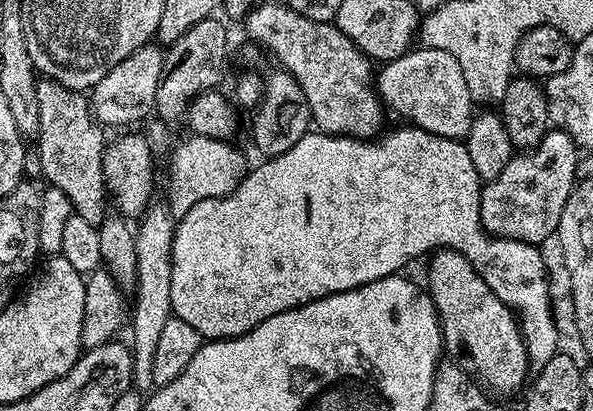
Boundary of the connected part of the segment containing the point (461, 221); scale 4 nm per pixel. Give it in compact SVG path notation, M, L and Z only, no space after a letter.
M415 127L396 129L393 133L385 132L375 139L361 139L359 137L336 137L332 133L309 131L305 133L290 151L277 157L261 160L261 165L249 168L240 186L232 194L222 198L204 199L195 203L186 215L176 221L176 237L172 240L172 311L175 316L182 318L194 331L198 331L201 338L213 341L223 341L226 337L241 337L248 333L258 323L270 319L270 315L278 315L282 311L290 311L299 305L329 297L335 293L345 293L351 289L362 287L366 283L374 283L383 277L399 274L403 265L411 263L415 257L431 254L438 249L453 249L466 259L486 279L486 287L502 299L508 308L518 314L520 333L524 337L524 346L528 356L528 364L533 374L540 373L550 359L559 352L558 329L555 327L555 317L552 314L550 291L548 290L548 275L543 266L539 248L527 241L515 241L505 237L494 237L482 227L480 218L480 191L482 182L478 171L474 171L474 162L470 159L470 151L463 140L442 138L430 132Z

